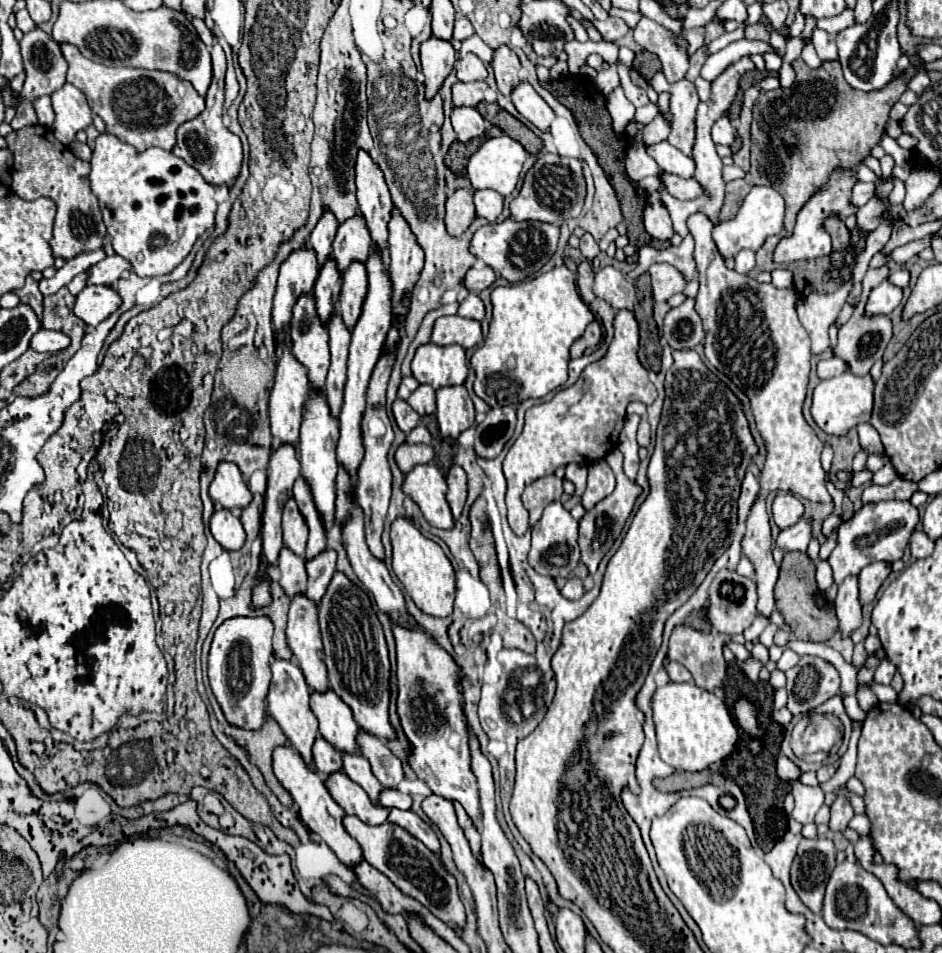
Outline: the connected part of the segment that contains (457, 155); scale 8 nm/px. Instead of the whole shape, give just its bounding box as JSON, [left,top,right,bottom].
[446,142,468,174]

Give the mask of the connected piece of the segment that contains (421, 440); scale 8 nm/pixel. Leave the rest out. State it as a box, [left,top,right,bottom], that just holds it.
[406,424,430,444]

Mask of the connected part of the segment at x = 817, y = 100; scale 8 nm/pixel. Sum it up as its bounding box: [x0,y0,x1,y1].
[720,60,914,236]

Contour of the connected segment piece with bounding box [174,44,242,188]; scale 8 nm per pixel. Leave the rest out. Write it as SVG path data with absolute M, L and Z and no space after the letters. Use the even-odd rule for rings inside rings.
M214 44L212 48L212 66L214 66L214 78L212 86L208 90L206 98L206 110L200 114L200 118L194 118L192 122L186 122L178 130L178 144L174 154L194 166L202 178L212 186L232 186L240 174L242 166L242 144L240 138L234 136L224 124L222 124L222 106L224 106L224 78L226 78L226 56L220 44Z

